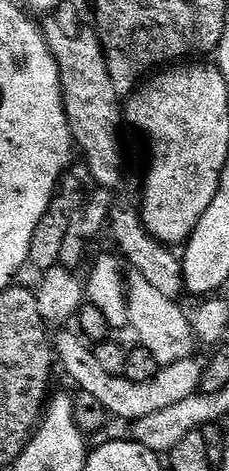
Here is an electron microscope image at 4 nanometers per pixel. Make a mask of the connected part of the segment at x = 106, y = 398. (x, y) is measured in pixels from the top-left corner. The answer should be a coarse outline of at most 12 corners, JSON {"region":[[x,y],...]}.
{"region":[[62,328],[54,350],[67,376],[133,424],[199,393],[197,357],[136,384],[100,368],[82,334]]}

